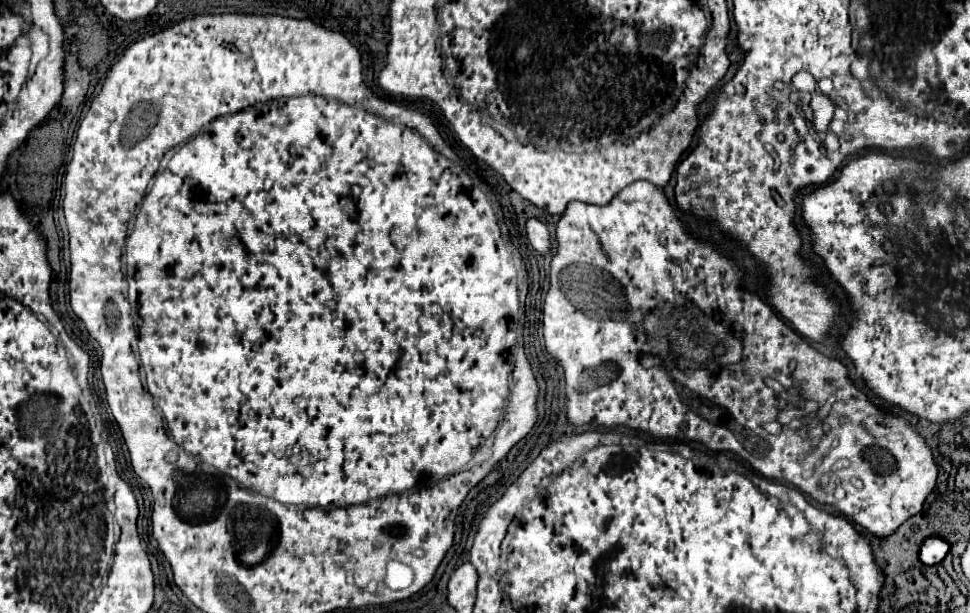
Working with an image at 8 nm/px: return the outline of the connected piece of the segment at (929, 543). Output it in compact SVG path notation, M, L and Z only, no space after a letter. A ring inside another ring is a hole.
M927 537L925 543L921 545L921 551L919 551L919 559L925 563L925 565L937 565L945 559L945 555L949 553L949 543L941 537Z

